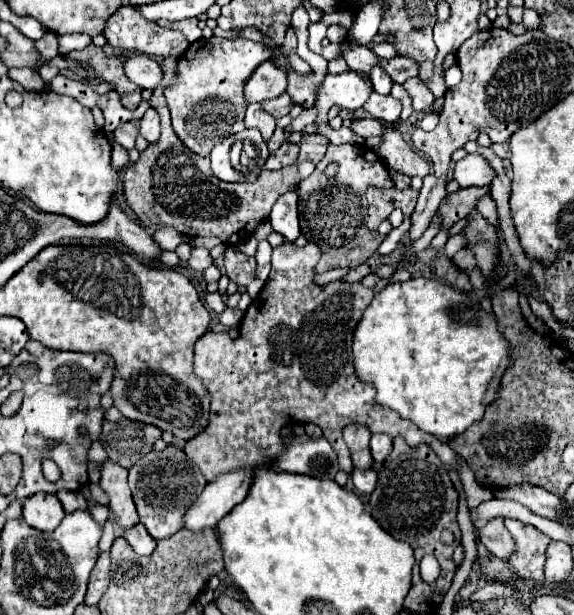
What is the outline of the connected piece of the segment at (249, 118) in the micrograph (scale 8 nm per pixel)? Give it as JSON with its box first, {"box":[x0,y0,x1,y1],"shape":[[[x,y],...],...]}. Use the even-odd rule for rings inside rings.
{"box":[245,104,275,140],"shape":[[[249,104],[247,112],[245,112],[245,126],[247,128],[259,128],[263,138],[269,140],[273,130],[275,130],[275,118],[269,116],[261,104]]]}

